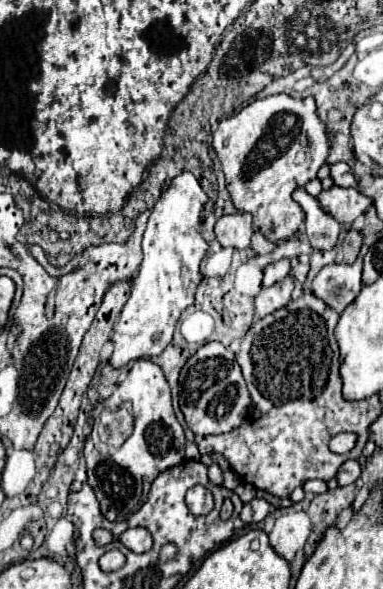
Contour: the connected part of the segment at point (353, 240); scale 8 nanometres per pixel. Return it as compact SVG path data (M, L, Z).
M350 229L344 237L344 243L342 243L342 249L344 249L344 263L352 263L358 253L360 253L360 247L362 247L362 233L356 231L356 229Z

